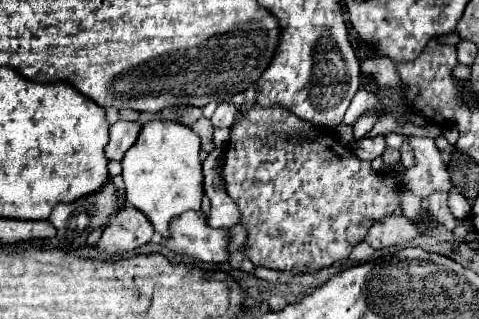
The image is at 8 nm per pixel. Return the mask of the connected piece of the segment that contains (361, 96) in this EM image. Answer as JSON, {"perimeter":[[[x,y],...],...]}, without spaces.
{"perimeter":[[[360,89],[360,91],[354,95],[354,103],[352,103],[352,105],[348,107],[348,111],[346,111],[344,123],[354,125],[354,121],[356,121],[364,111],[372,111],[372,109],[380,115],[383,112],[384,107],[381,105],[380,101],[378,101],[376,95],[372,95],[372,93]]]}

